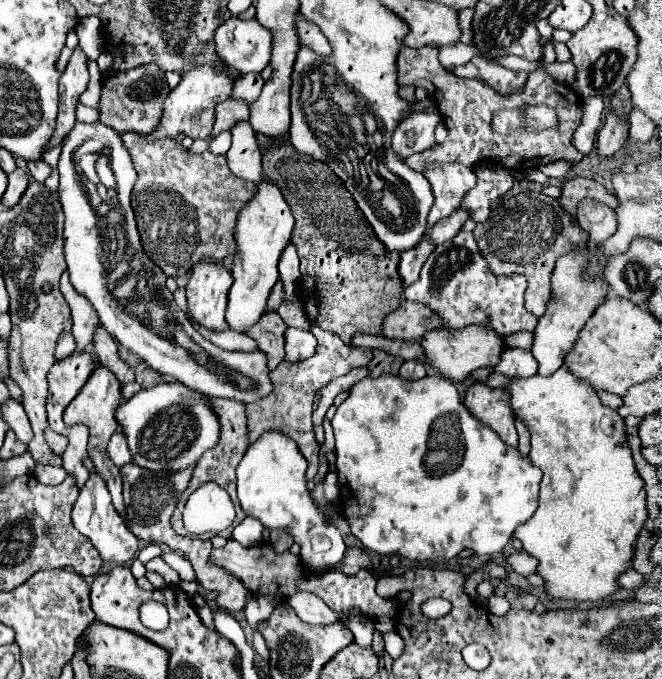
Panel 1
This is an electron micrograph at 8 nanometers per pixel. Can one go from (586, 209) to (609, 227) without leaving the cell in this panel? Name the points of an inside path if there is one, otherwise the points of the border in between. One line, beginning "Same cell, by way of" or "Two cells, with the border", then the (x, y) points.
Same cell, by way of (607, 211)

